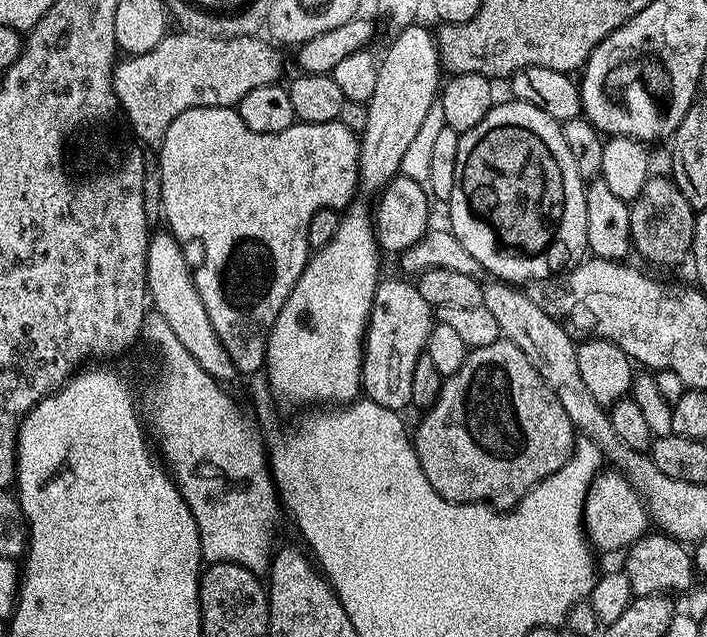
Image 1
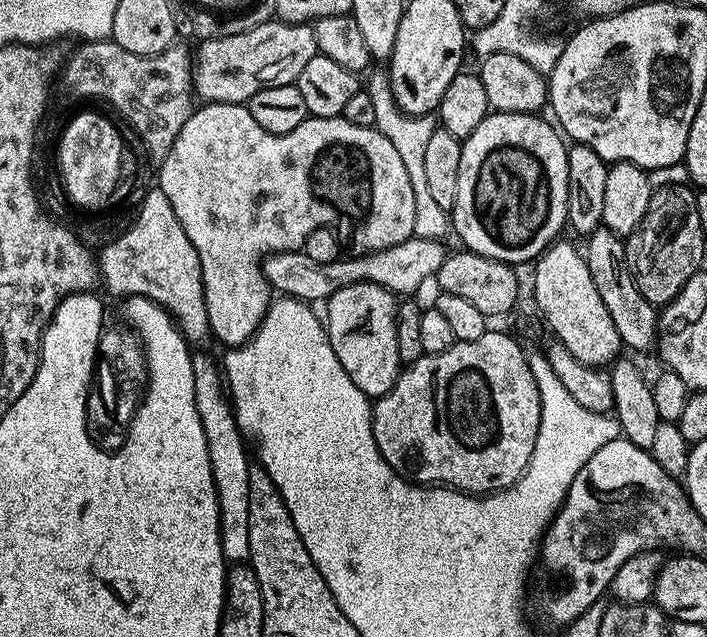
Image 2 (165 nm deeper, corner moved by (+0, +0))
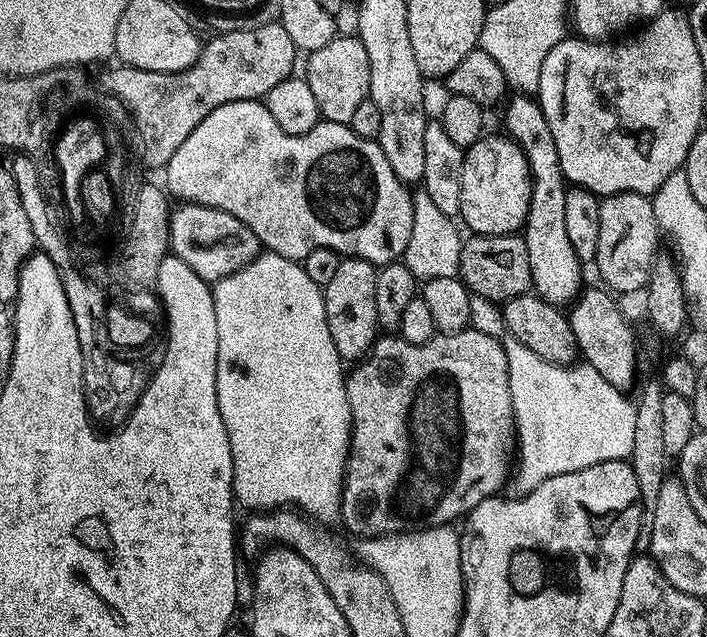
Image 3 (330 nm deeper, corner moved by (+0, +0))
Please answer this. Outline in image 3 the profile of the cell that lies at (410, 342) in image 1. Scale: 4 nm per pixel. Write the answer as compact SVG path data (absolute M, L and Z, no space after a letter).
M344 258L341 259L334 278L330 278L330 282L322 286L326 326L330 326L330 338L334 338L334 346L338 346L338 354L345 362L359 362L365 359L371 353L381 331L378 305L374 298L377 271L377 265L365 260Z

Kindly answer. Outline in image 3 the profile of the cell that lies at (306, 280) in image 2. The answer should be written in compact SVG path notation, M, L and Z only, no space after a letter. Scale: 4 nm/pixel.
M184 204L172 214L169 228L169 245L173 255L186 262L200 278L214 284L230 274L242 270L261 255L260 239L238 218L214 207Z

